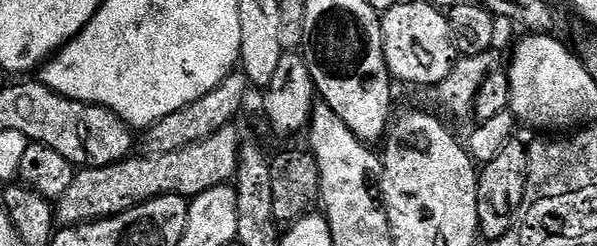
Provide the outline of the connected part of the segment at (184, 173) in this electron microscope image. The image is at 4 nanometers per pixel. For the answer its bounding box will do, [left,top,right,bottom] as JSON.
[56,126,244,226]

